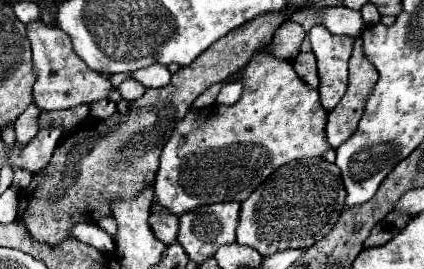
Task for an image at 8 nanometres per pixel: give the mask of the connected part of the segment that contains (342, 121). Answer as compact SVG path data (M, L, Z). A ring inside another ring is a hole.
M355 45L355 51L349 59L347 93L327 117L325 131L327 131L327 141L333 149L337 149L355 133L375 83L377 83L377 69L363 57L361 45Z

